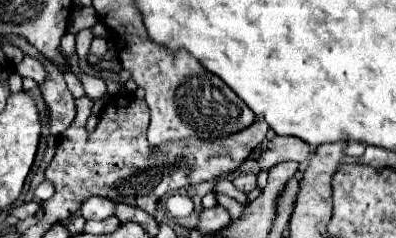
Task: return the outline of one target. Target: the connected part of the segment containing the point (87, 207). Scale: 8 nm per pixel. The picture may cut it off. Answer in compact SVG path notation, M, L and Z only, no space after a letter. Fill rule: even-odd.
M97 195L85 199L81 205L81 215L85 219L107 219L113 213L115 213L115 203L111 199L103 199Z

